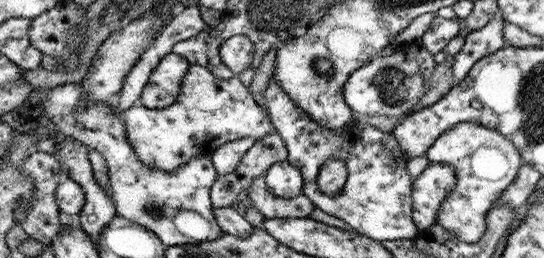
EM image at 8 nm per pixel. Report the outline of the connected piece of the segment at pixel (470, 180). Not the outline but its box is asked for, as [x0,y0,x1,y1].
[425,121,521,241]

